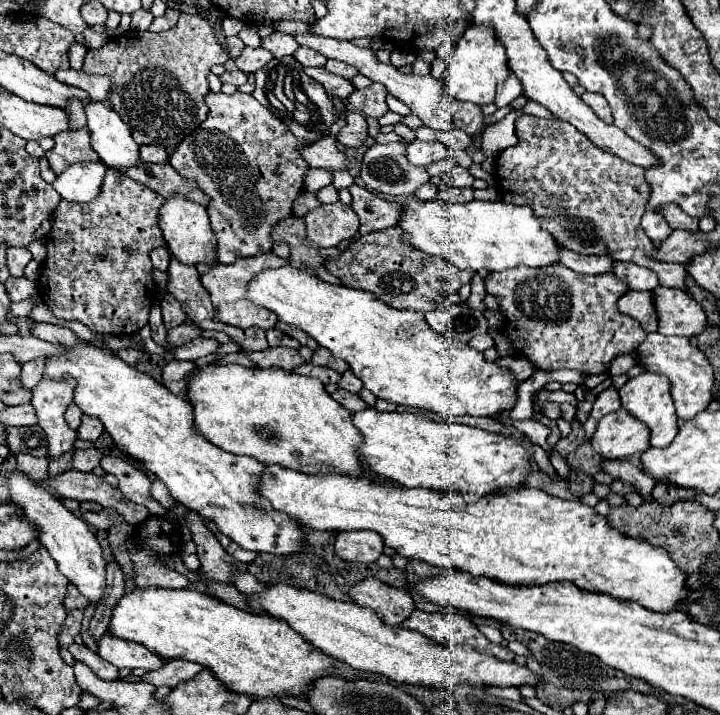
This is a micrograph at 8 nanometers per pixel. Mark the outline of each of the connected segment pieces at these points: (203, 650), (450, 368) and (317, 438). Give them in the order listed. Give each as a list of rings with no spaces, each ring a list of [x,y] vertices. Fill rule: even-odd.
[[[137,588],[133,592],[125,592],[123,598],[115,604],[111,612],[111,622],[107,632],[121,640],[133,640],[159,654],[163,660],[185,658],[191,662],[199,662],[207,666],[229,690],[243,692],[253,698],[269,698],[269,696],[301,696],[307,688],[311,688],[313,680],[327,676],[333,666],[333,658],[311,646],[303,640],[289,624],[283,620],[275,620],[267,614],[251,614],[229,606],[213,596],[205,596],[197,590],[169,590],[169,588]]]
[[[281,266],[277,270],[261,270],[249,282],[247,298],[259,308],[275,312],[281,322],[301,328],[311,338],[315,338],[319,346],[329,348],[333,356],[345,360],[351,372],[361,378],[363,386],[377,398],[439,412],[441,416],[495,416],[513,408],[513,404],[517,402],[517,382],[507,368],[501,368],[495,362],[487,362],[481,352],[469,348],[465,342],[449,340],[433,332],[421,312],[391,308],[377,300],[373,292],[327,284],[315,274],[301,272],[293,266]]]
[[[207,364],[205,368],[199,368],[193,376],[187,376],[187,400],[191,402],[193,406],[193,416],[195,416],[195,432],[203,438],[207,438],[211,444],[227,450],[227,452],[233,452],[233,454],[245,454],[245,456],[253,456],[255,460],[259,460],[261,464],[281,464],[285,468],[291,468],[291,470],[297,470],[297,472],[307,472],[307,474],[331,474],[331,472],[337,472],[337,474],[349,474],[349,476],[369,476],[369,478],[377,478],[379,476],[373,476],[371,472],[363,470],[361,462],[359,462],[359,456],[357,456],[357,446],[361,442],[361,432],[353,426],[351,422],[351,412],[345,410],[341,404],[337,404],[325,390],[325,384],[321,384],[319,380],[313,380],[309,376],[299,376],[295,372],[287,372],[283,368],[267,368],[267,370],[261,370],[261,368],[245,368],[241,364]]]

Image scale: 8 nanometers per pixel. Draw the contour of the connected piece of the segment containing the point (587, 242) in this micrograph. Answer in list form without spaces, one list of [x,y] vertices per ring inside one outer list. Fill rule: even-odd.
[[[521,114],[515,122],[515,130],[517,130],[519,142],[511,148],[505,148],[495,158],[503,202],[517,204],[517,206],[527,204],[533,210],[543,208],[541,214],[545,216],[541,216],[539,212],[535,214],[539,216],[541,226],[551,236],[555,236],[561,248],[569,248],[577,254],[611,256],[613,260],[633,262],[633,264],[653,270],[659,276],[661,286],[683,288],[683,280],[687,274],[685,268],[681,264],[653,260],[651,252],[655,252],[655,244],[649,240],[649,236],[645,236],[645,230],[641,228],[641,216],[649,200],[649,184],[645,182],[641,168],[637,168],[635,164],[629,164],[627,160],[621,160],[619,156],[613,156],[611,152],[597,148],[583,132],[577,132],[577,128],[573,128],[569,122],[561,122],[559,118],[543,120],[537,116]]]

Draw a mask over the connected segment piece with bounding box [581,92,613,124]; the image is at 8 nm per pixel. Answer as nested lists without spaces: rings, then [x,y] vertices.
[[[585,92],[583,96],[583,102],[589,104],[593,108],[593,112],[603,120],[603,122],[613,122],[613,116],[611,116],[611,108],[607,104],[607,100],[601,96],[601,94],[595,94],[595,92]]]

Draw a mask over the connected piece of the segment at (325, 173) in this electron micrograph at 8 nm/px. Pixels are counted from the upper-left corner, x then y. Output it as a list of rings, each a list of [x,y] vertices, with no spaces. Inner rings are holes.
[[[309,168],[305,174],[305,190],[317,192],[323,186],[329,186],[333,182],[331,172],[325,168]]]

